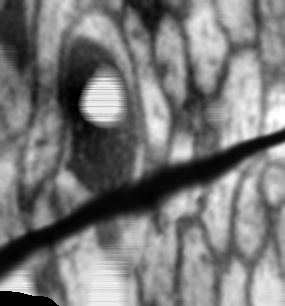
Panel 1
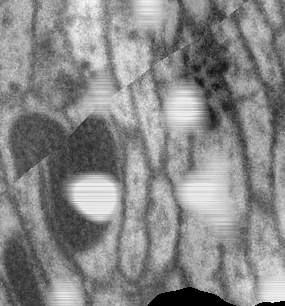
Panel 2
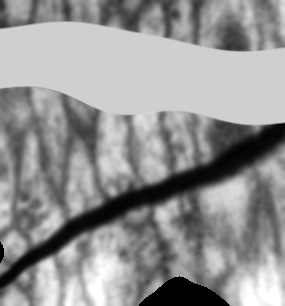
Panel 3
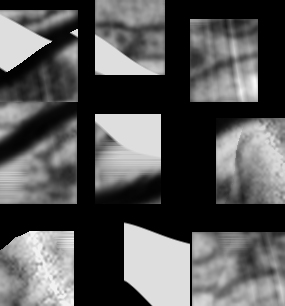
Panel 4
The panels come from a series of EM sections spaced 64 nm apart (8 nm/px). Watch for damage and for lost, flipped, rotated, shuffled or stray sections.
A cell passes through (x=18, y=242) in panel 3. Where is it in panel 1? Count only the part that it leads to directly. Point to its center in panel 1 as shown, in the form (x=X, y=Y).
(x=275, y=185)

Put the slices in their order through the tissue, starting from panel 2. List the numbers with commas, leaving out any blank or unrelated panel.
2, 1, 4, 3

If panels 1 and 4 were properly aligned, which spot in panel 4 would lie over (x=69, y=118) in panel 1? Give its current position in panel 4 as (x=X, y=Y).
(x=207, y=25)

